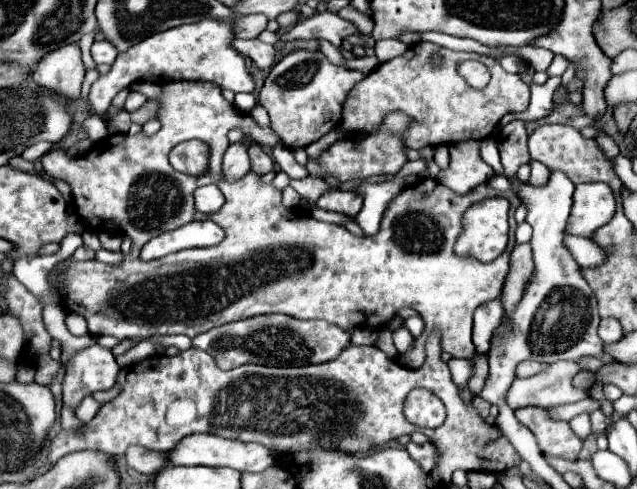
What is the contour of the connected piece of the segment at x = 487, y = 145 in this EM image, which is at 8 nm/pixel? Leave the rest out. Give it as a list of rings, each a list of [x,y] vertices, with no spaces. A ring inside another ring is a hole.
[[[488,137],[483,140],[480,147],[480,154],[483,160],[489,164],[496,175],[503,175],[503,167],[500,160],[500,154],[497,142]]]

